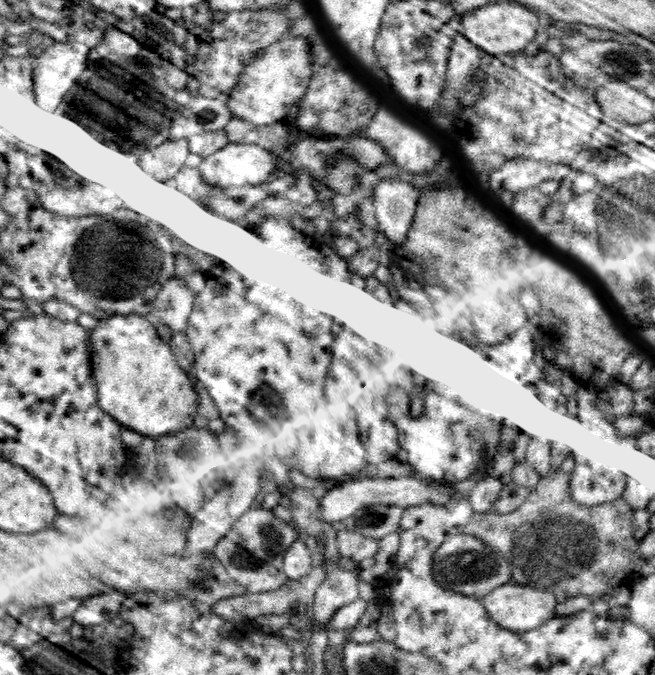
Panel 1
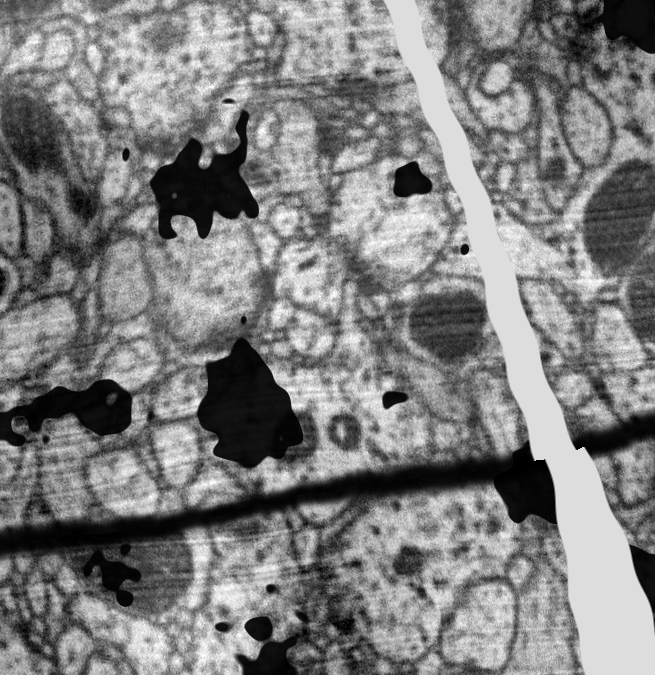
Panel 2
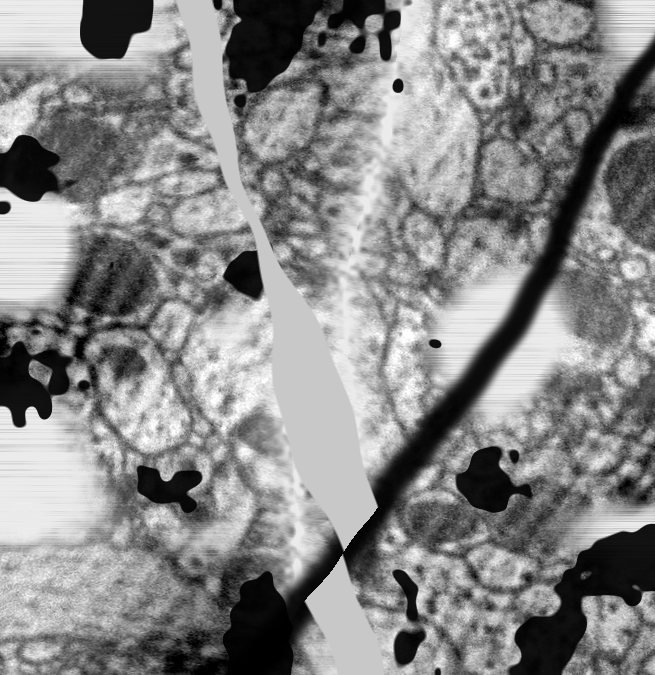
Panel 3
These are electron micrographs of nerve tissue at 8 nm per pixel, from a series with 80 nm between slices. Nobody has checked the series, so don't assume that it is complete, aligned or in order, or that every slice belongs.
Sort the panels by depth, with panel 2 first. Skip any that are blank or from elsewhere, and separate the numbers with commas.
2, 1, 3

